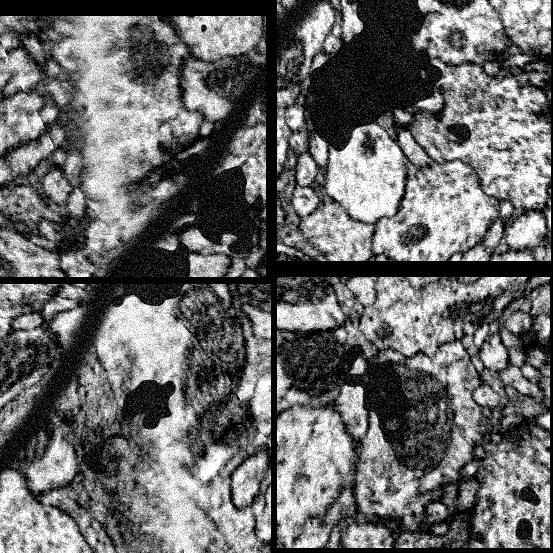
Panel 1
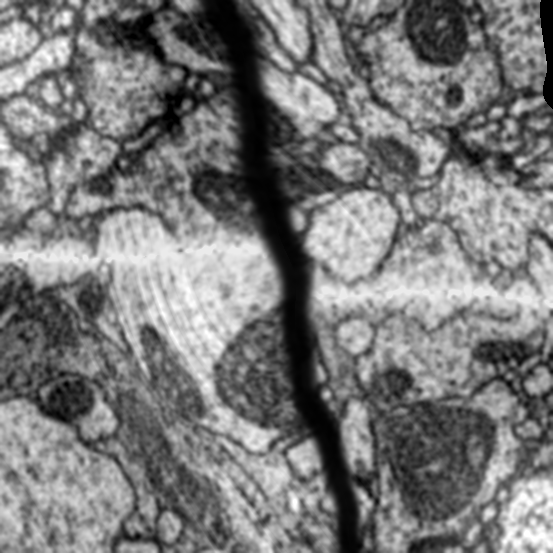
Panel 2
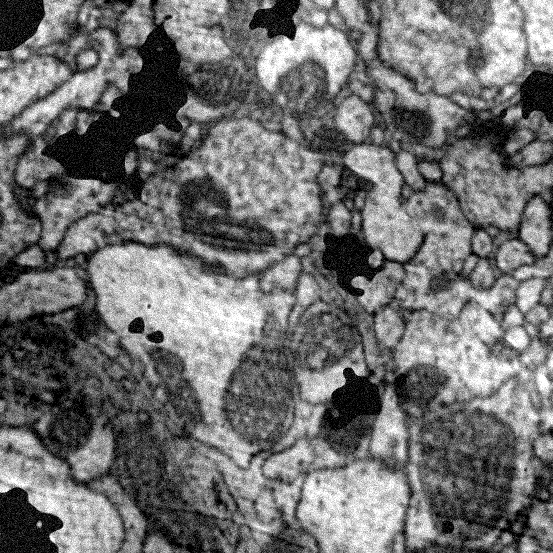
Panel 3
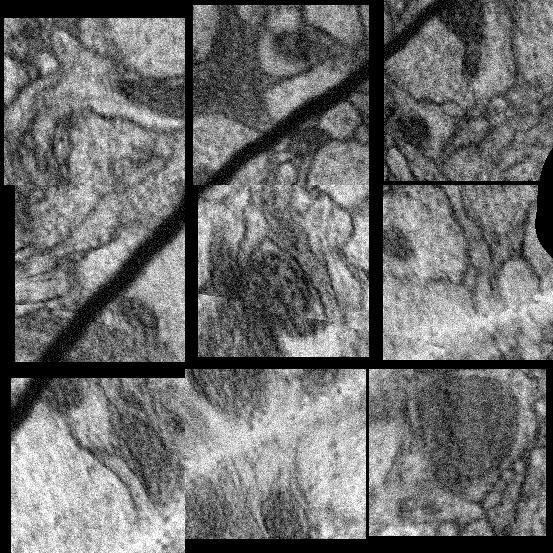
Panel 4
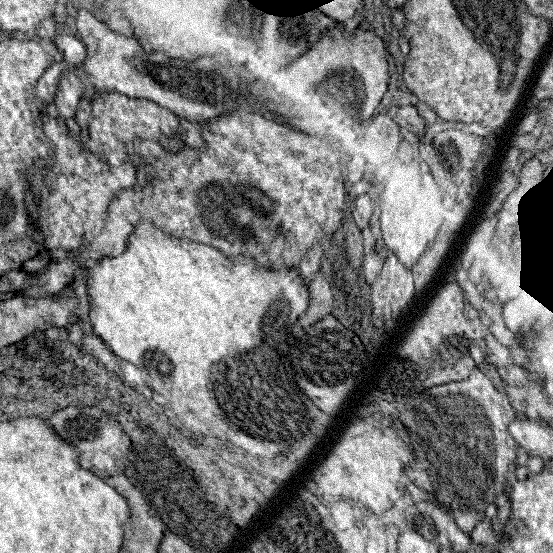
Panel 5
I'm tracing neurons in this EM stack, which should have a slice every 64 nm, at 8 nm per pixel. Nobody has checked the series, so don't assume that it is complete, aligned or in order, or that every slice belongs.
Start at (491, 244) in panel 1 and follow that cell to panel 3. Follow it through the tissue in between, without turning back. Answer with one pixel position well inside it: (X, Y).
(482, 245)

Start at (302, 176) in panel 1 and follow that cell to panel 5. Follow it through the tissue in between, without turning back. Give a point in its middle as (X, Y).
(364, 210)

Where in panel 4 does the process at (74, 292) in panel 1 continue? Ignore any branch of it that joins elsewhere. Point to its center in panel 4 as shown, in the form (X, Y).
(21, 257)

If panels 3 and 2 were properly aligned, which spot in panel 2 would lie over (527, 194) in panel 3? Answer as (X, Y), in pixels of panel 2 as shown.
(529, 220)

